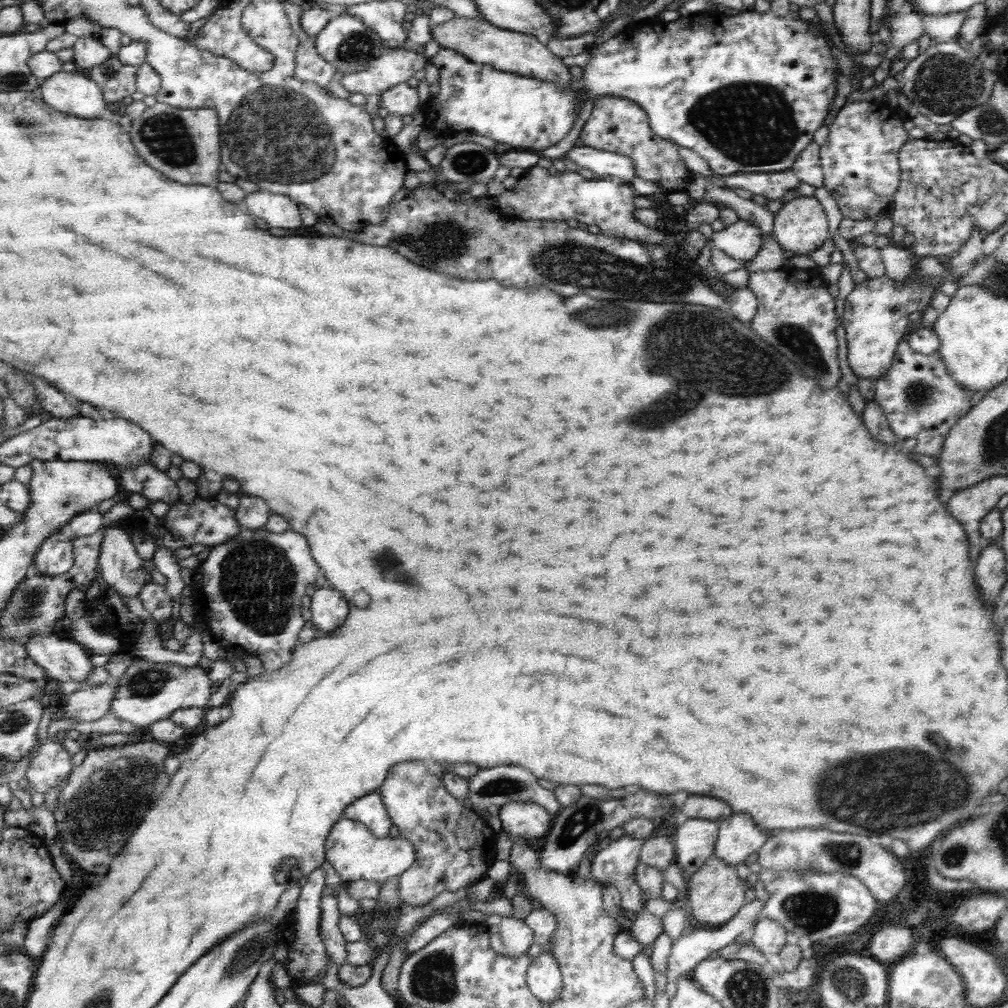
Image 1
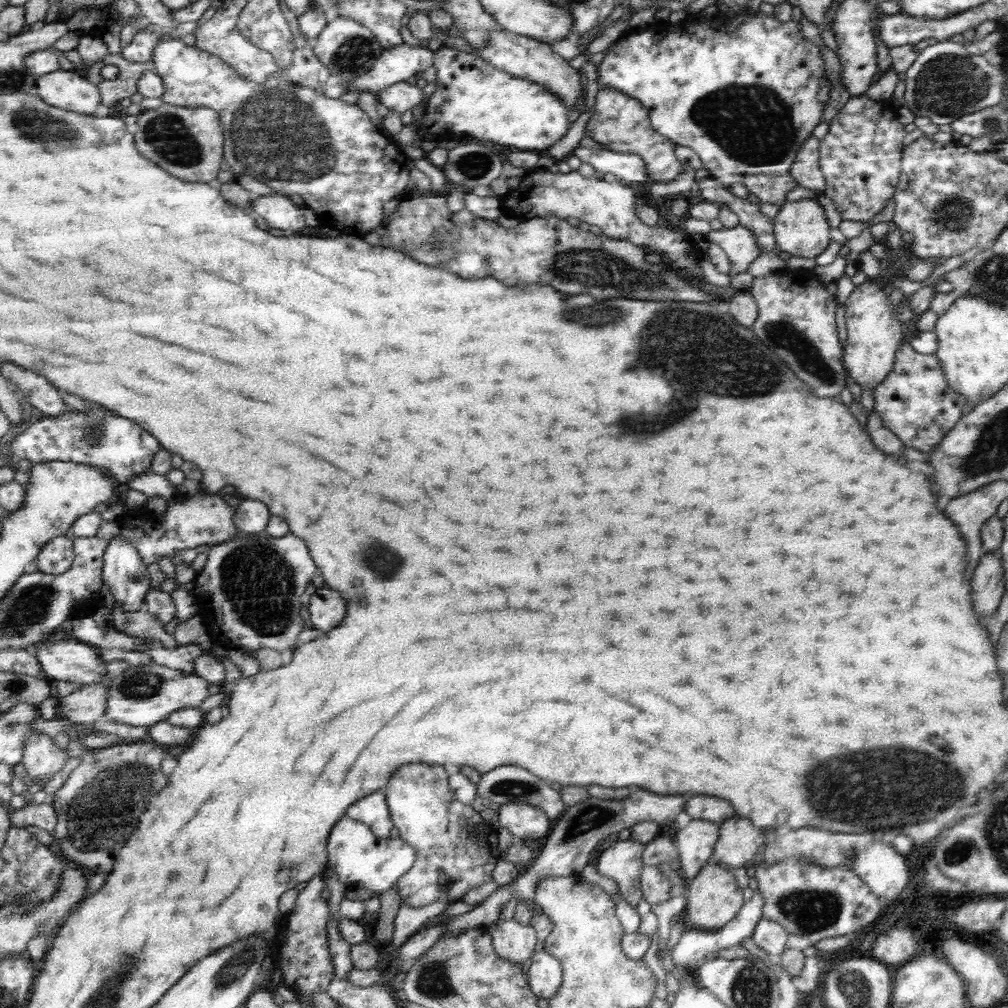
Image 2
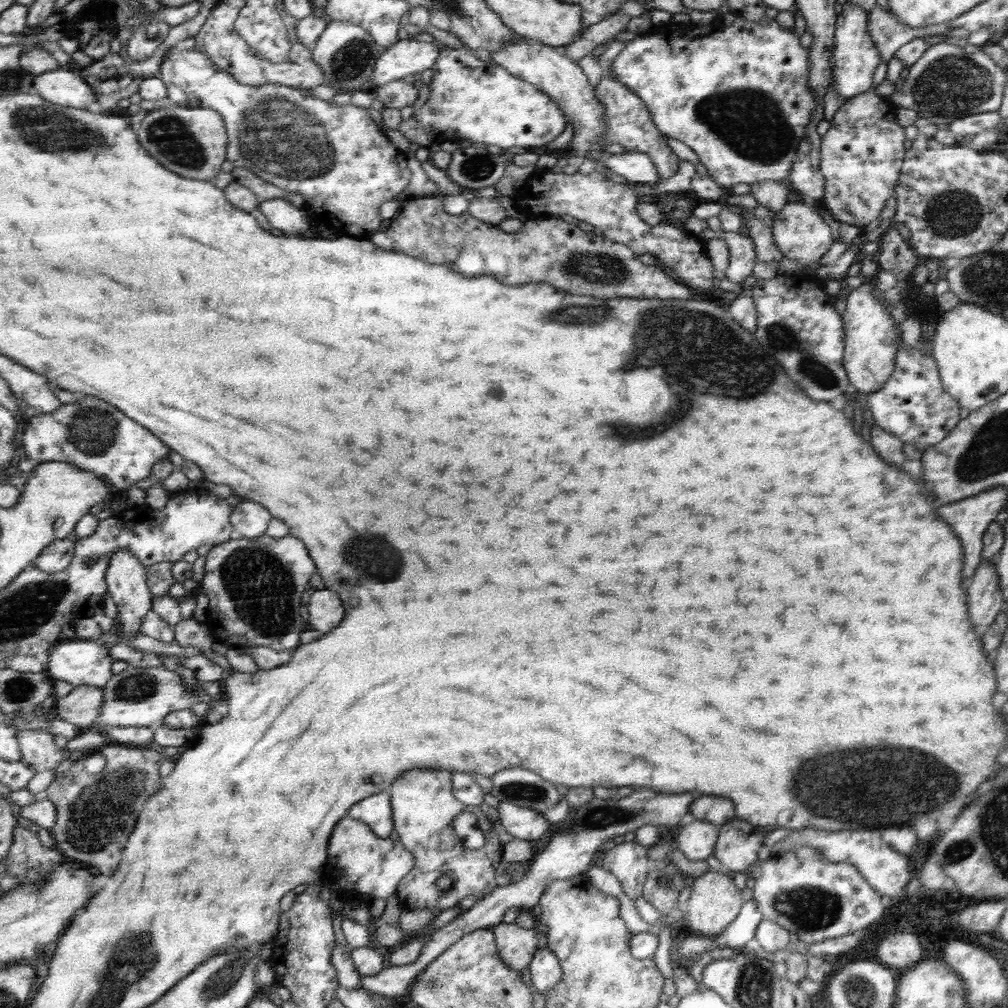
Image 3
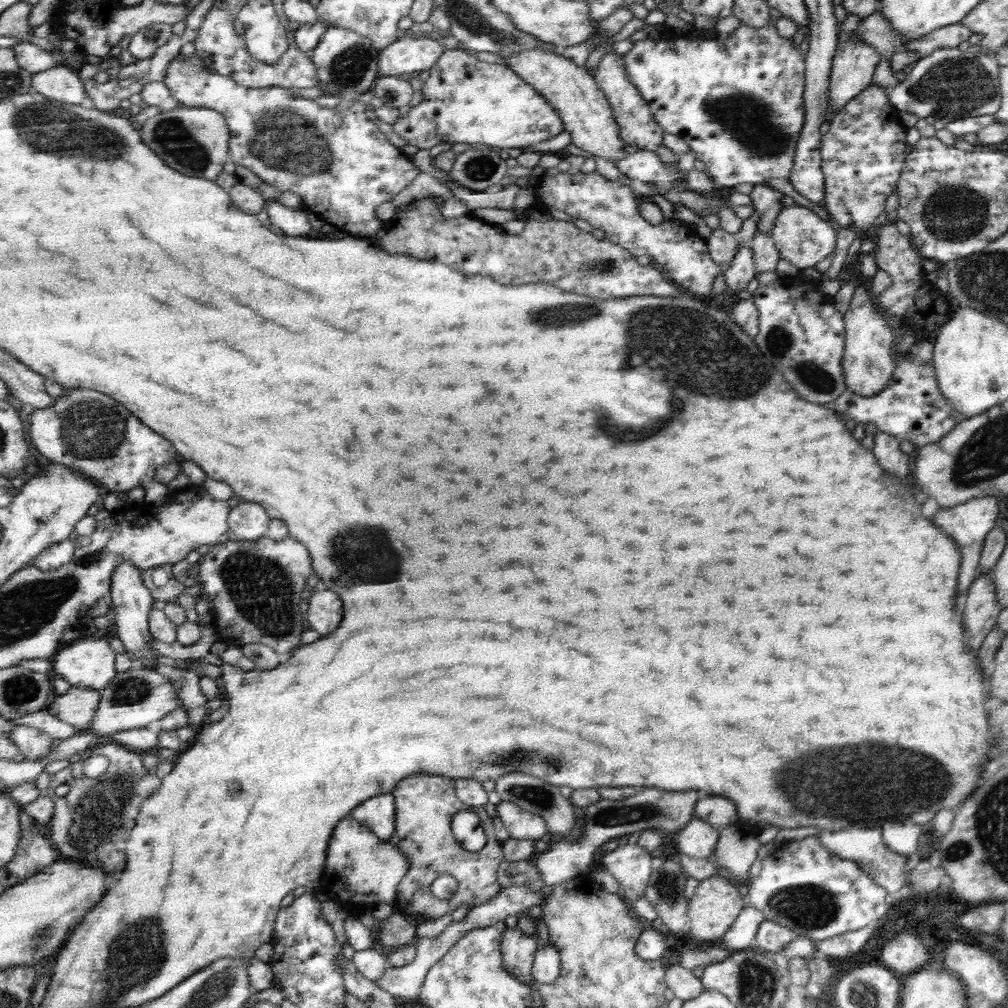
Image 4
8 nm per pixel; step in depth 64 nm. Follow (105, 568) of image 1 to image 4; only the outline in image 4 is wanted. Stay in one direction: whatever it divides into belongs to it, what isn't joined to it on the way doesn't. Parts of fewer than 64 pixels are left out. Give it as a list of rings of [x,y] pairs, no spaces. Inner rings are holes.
[[[127,562],[115,570],[111,584],[113,584],[113,600],[115,600],[115,604],[113,604],[115,620],[113,620],[111,630],[125,644],[125,648],[137,658],[137,662],[135,662],[137,666],[143,666],[147,670],[159,670],[157,658],[161,658],[161,656],[153,648],[155,638],[149,632],[149,612],[155,608],[155,598],[143,580],[143,570],[139,566]]]

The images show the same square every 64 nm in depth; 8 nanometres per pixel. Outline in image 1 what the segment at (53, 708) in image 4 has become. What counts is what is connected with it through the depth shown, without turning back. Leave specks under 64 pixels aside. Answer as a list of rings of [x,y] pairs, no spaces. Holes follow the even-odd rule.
[[[113,680],[101,686],[83,684],[83,690],[65,698],[63,704],[65,718],[73,718],[77,722],[103,720],[113,710],[115,694],[117,694],[117,684]]]

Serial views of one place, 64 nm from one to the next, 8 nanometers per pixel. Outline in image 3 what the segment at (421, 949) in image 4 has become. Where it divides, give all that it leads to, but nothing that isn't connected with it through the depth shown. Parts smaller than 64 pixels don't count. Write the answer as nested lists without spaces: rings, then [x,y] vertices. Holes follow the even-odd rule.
[[[635,788],[635,792],[631,792],[625,798],[621,798],[621,796],[611,798],[611,800],[593,798],[591,802],[585,802],[583,806],[575,808],[575,812],[571,812],[571,820],[567,820],[567,826],[553,834],[549,846],[533,858],[533,862],[529,864],[531,870],[523,880],[509,884],[509,886],[499,886],[495,892],[491,892],[491,896],[485,896],[471,910],[459,914],[453,922],[435,930],[417,962],[413,962],[409,966],[389,966],[375,976],[363,976],[363,988],[371,990],[375,994],[383,994],[387,998],[391,998],[391,996],[411,996],[413,986],[419,980],[421,972],[429,964],[433,964],[437,958],[441,958],[443,952],[447,952],[459,940],[463,940],[467,934],[483,930],[483,928],[499,926],[503,922],[503,914],[507,914],[507,910],[511,910],[511,908],[531,910],[533,906],[541,904],[541,896],[545,894],[549,884],[553,884],[557,880],[569,880],[573,876],[585,874],[589,870],[591,856],[595,854],[597,846],[603,844],[605,840],[611,840],[615,836],[623,836],[625,832],[631,832],[631,830],[645,826],[645,824],[657,826],[661,830],[669,830],[671,826],[677,828],[679,820],[689,812],[691,802],[693,802],[693,794],[659,794],[659,792],[653,792],[653,790],[637,790],[637,788]]]

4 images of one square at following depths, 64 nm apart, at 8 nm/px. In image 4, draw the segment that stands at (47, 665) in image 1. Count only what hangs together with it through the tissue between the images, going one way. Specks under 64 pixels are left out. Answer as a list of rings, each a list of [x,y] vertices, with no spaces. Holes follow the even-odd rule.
[[[97,634],[91,638],[77,638],[71,646],[65,646],[53,658],[53,674],[61,676],[73,688],[89,688],[95,692],[103,692],[119,676],[115,668],[115,650],[111,648],[107,634]]]

